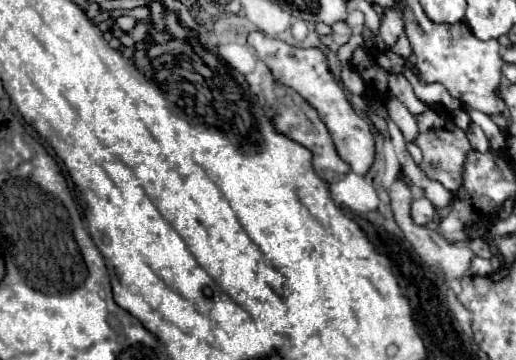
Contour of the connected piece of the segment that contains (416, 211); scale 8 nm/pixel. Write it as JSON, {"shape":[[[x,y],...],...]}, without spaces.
{"shape":[[[419,197],[417,201],[411,203],[411,217],[419,225],[427,225],[433,219],[433,213],[435,213],[435,207],[427,197]]]}

